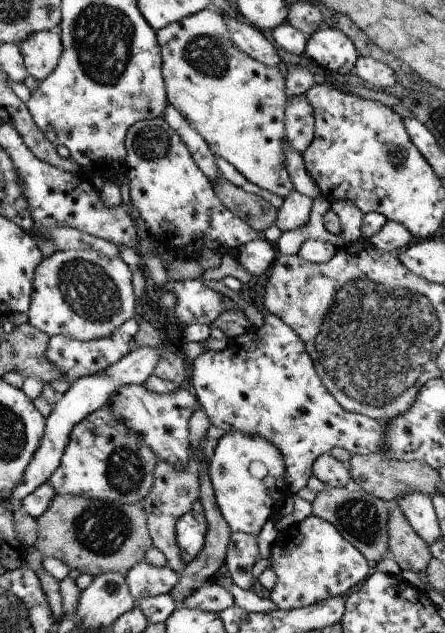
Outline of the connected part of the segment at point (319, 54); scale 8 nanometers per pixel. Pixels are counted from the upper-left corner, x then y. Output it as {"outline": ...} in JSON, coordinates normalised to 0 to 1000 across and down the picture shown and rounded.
{"outline":[[[724,41],[690,60],[683,87],[703,92],[706,98],[737,114],[742,111],[773,118],[796,112],[796,98],[804,92],[793,62],[769,47],[733,41]]]}

